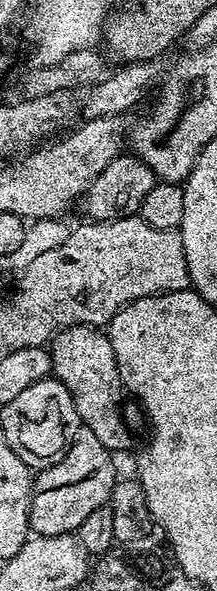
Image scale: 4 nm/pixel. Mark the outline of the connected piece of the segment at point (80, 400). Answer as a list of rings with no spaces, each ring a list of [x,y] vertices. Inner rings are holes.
[[[66,326],[52,339],[49,355],[53,361],[52,377],[62,382],[67,392],[71,392],[81,426],[95,432],[99,444],[111,452],[123,449],[129,438],[125,422],[121,419],[123,387],[115,360],[115,348],[111,348],[108,333],[92,326]]]

